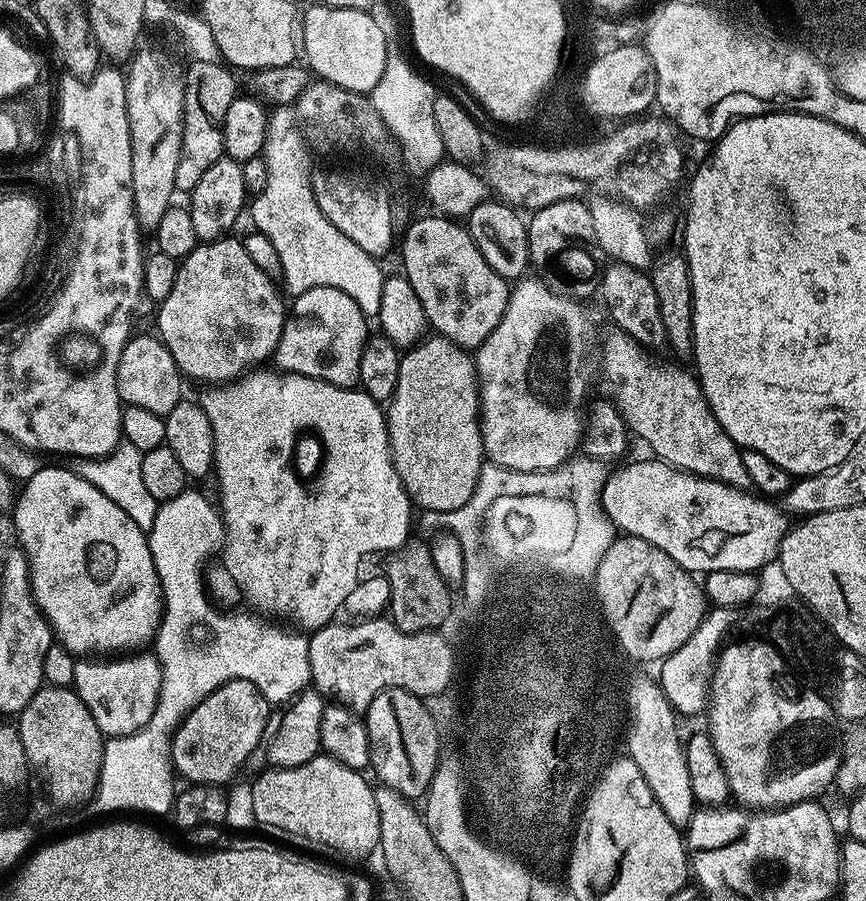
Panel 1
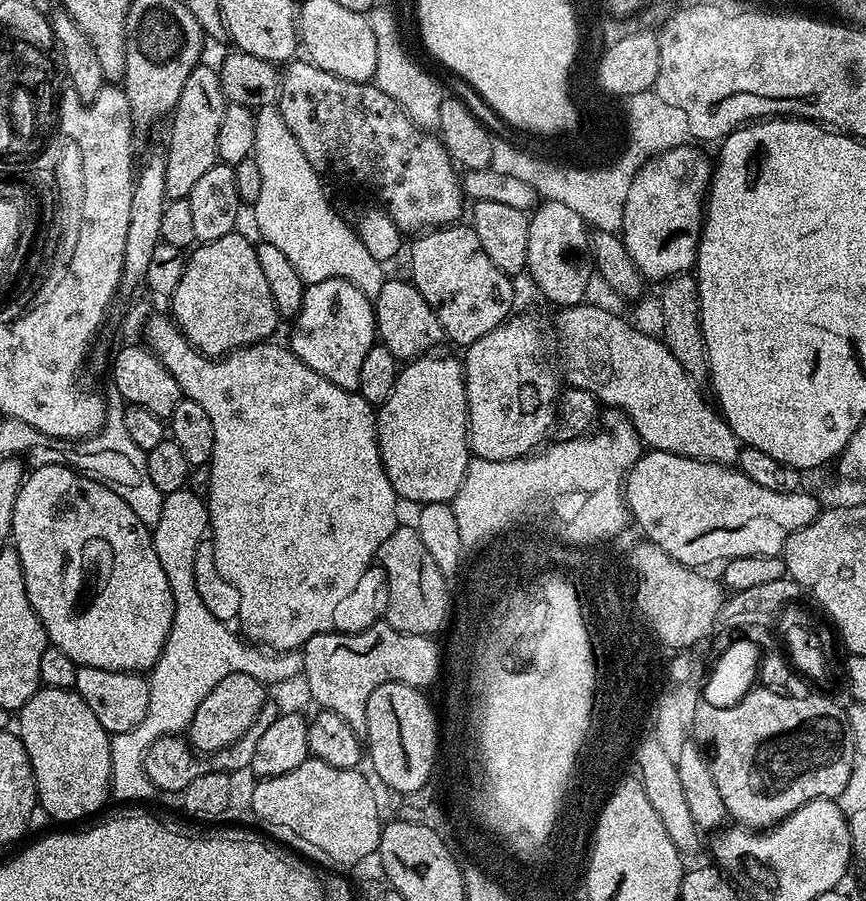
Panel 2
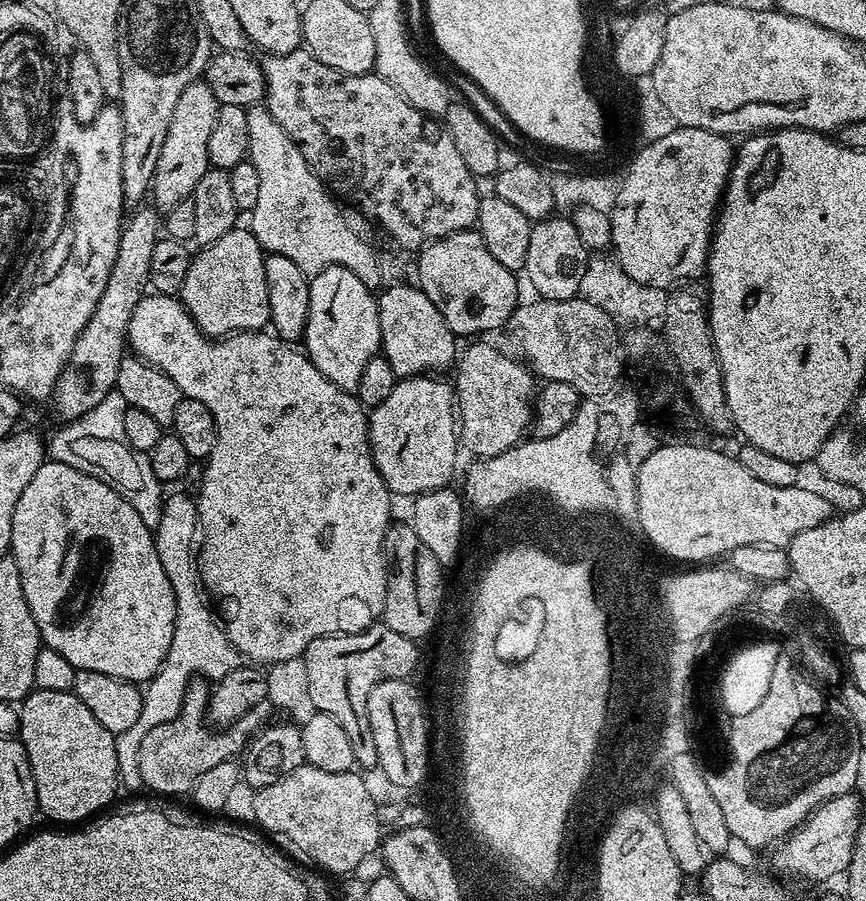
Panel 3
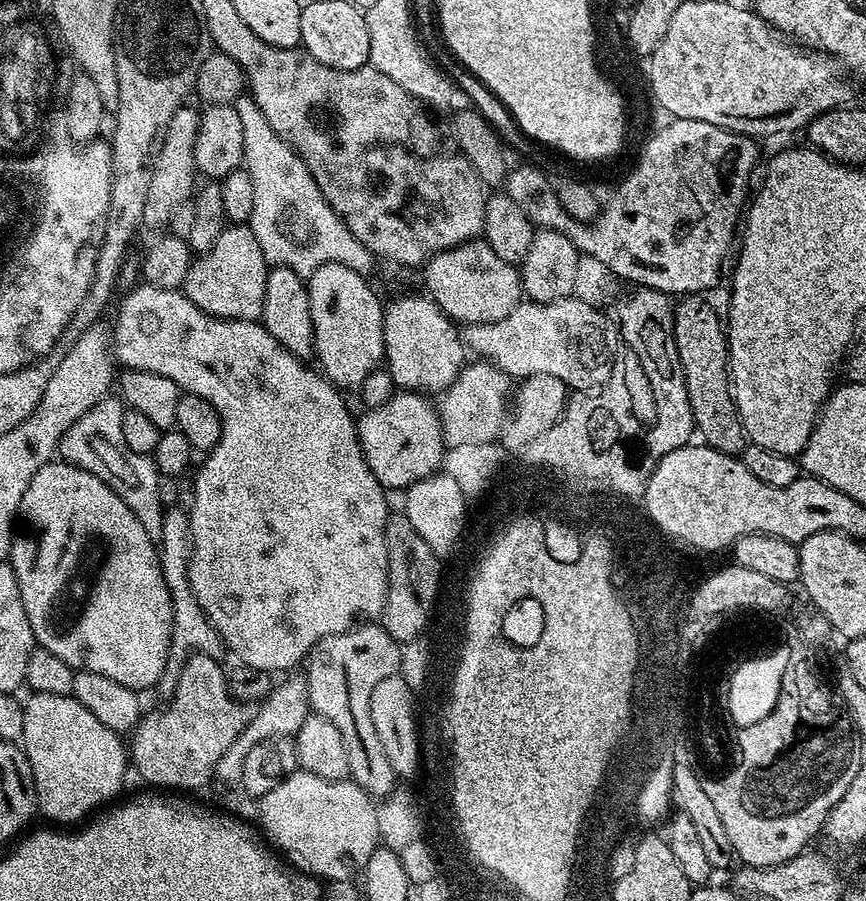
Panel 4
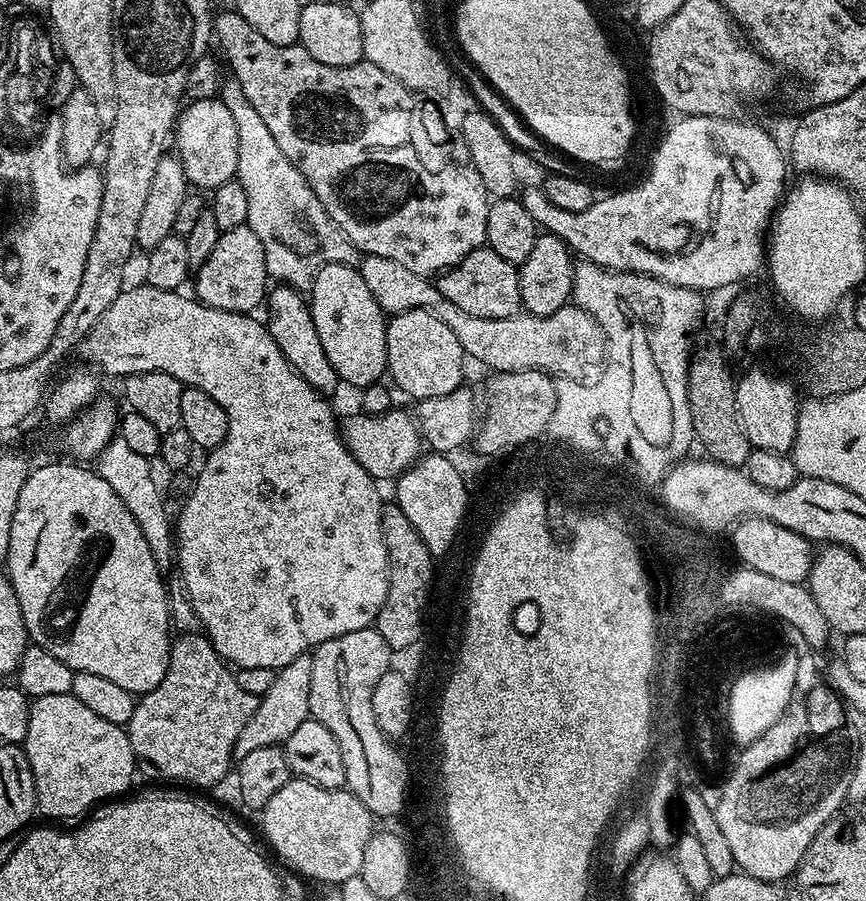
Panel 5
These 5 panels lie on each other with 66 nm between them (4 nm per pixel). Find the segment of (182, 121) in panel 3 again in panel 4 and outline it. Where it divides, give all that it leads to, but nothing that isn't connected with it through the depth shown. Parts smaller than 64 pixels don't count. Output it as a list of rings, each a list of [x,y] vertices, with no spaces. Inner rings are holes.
[[[182,106],[170,118],[170,126],[166,126],[166,138],[162,138],[162,150],[158,150],[158,159],[154,162],[154,175],[150,178],[150,187],[146,193],[146,210],[143,227],[163,229],[168,223],[170,214],[174,214],[174,206],[186,202],[193,195],[192,176],[197,175],[194,162],[194,142],[200,129],[201,109]]]

